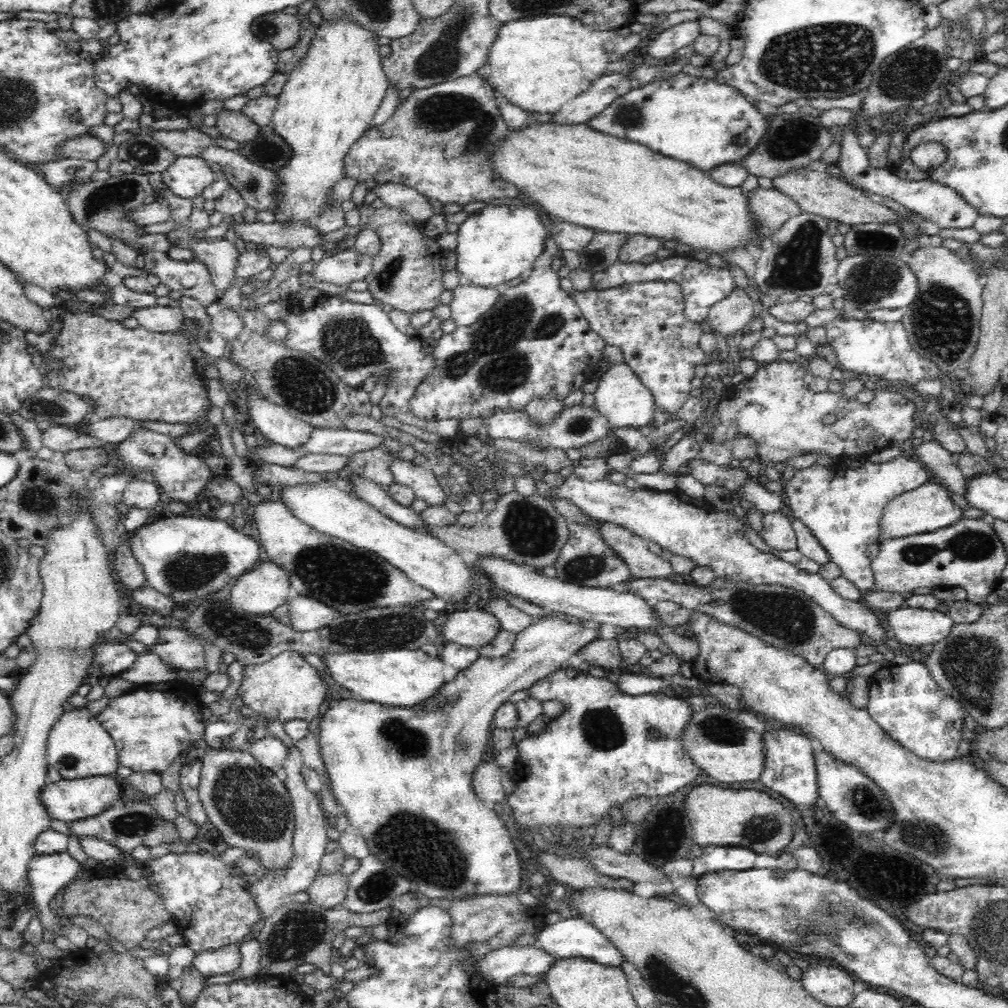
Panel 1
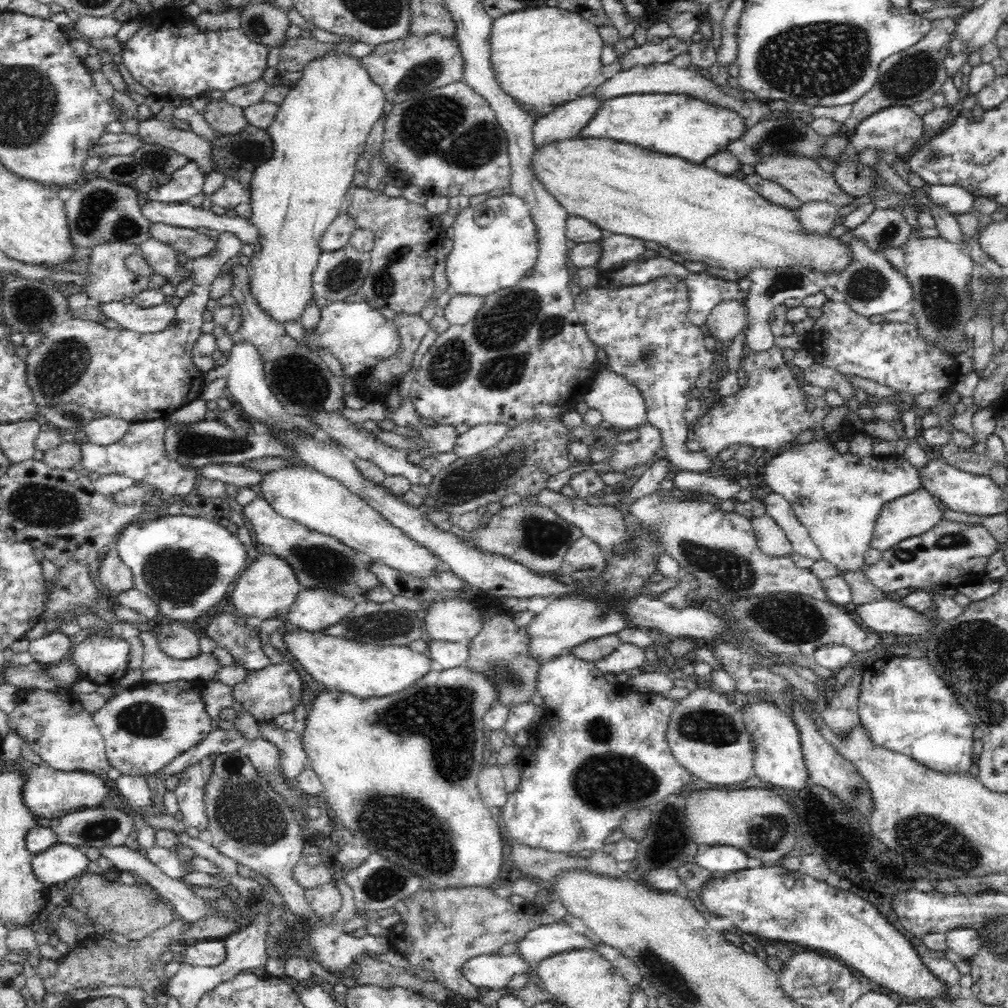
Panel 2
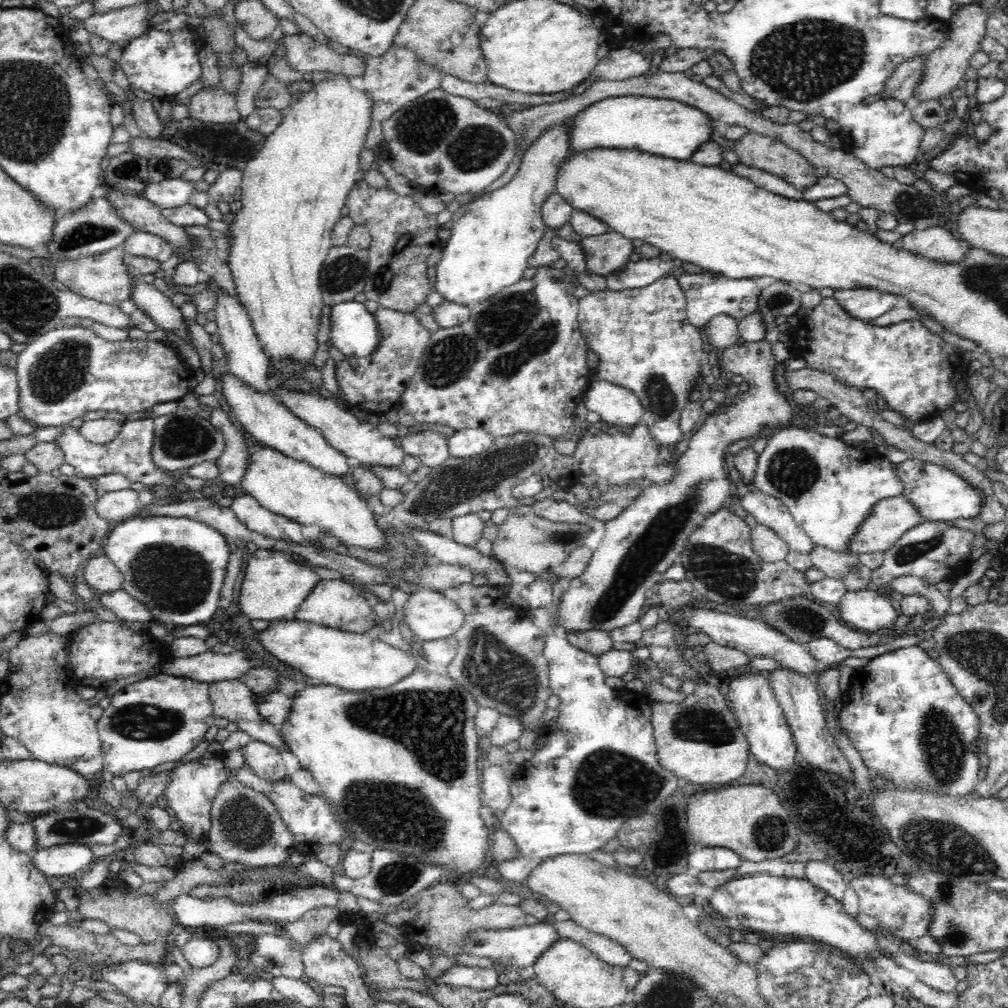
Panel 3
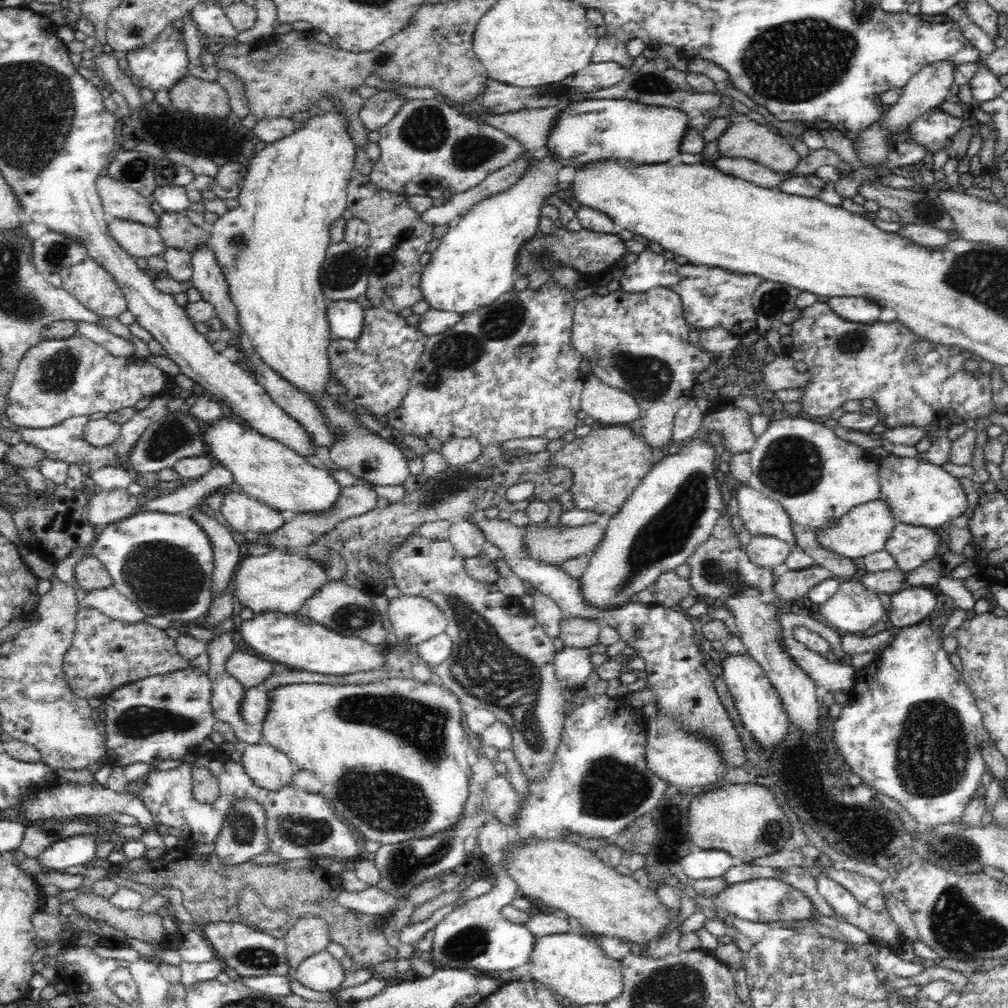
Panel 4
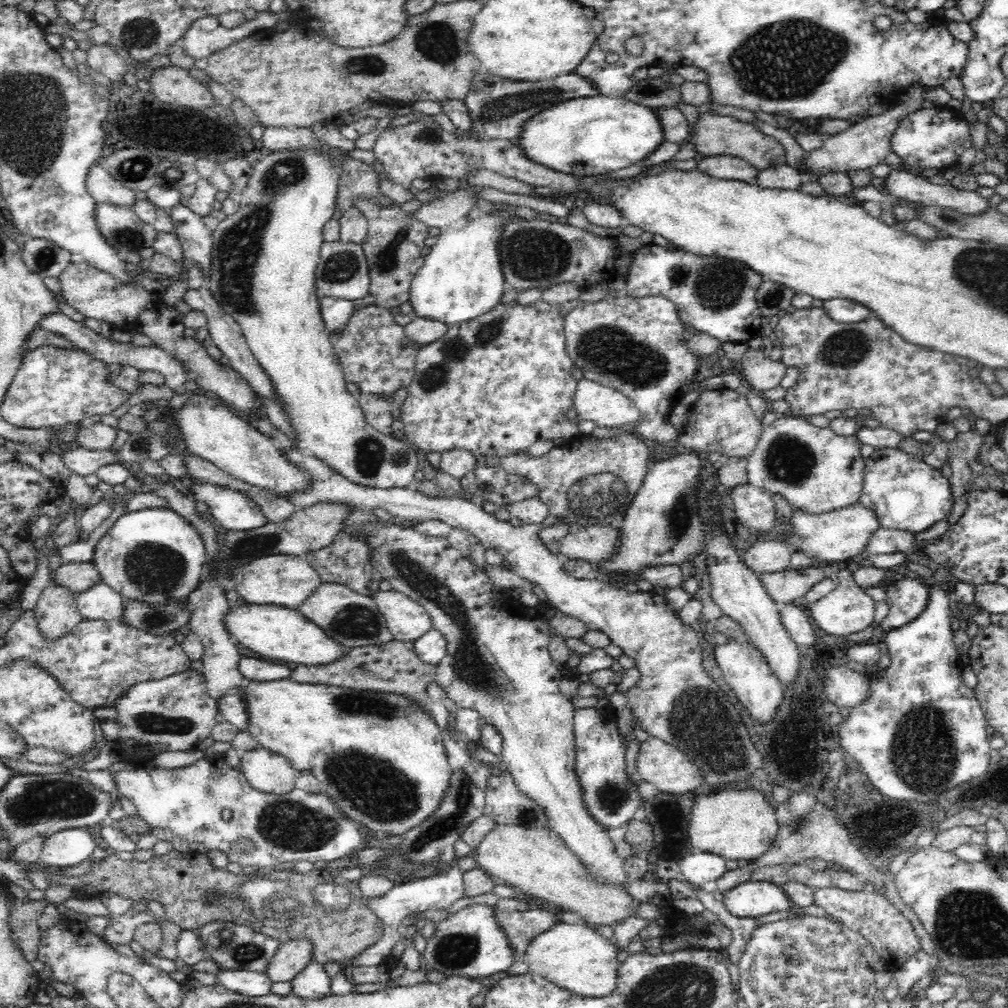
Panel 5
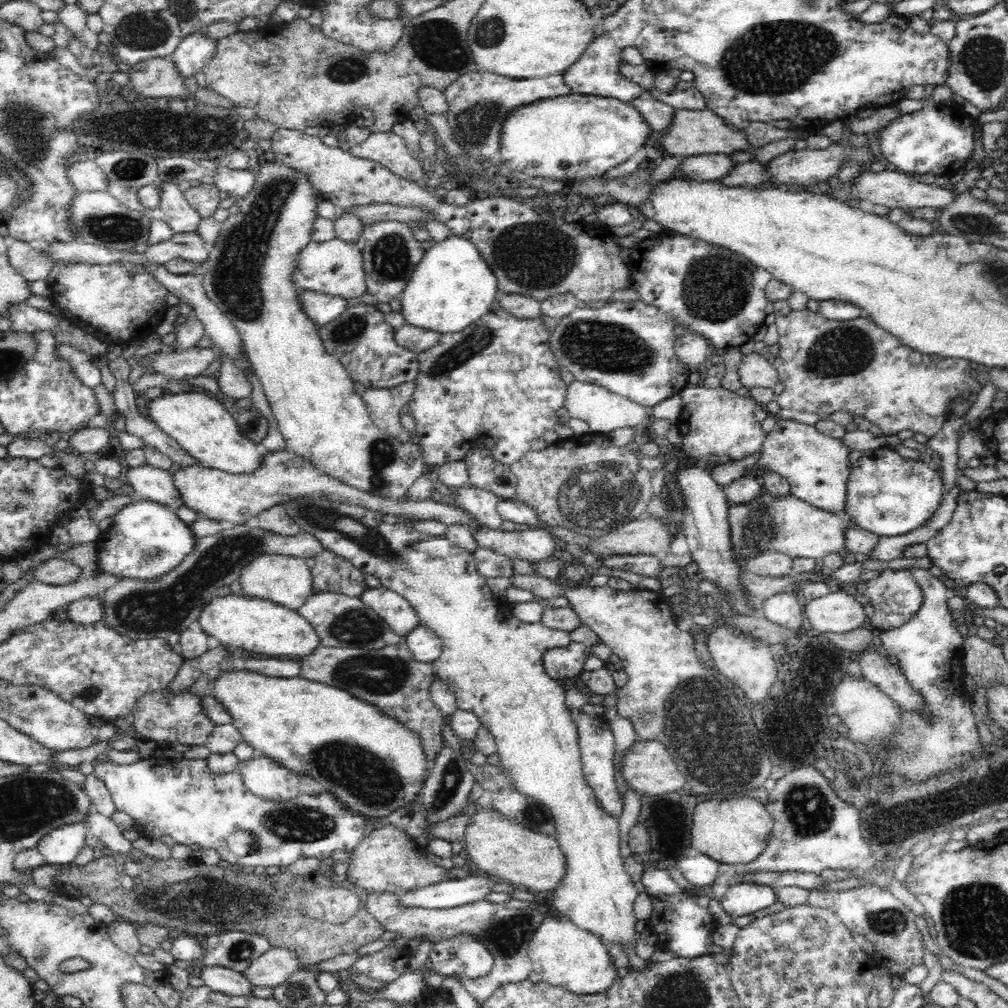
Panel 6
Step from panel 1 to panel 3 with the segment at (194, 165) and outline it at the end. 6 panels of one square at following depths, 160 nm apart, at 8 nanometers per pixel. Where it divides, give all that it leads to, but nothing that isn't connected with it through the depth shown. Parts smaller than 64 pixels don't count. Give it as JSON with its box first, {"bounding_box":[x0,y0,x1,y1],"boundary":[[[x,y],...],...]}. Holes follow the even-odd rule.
{"bounding_box":[141,178,195,210],"boundary":[[[169,178],[162,182],[150,183],[141,195],[158,206],[160,210],[174,208],[188,203],[188,198],[195,190],[194,185],[195,183],[181,178]]]}

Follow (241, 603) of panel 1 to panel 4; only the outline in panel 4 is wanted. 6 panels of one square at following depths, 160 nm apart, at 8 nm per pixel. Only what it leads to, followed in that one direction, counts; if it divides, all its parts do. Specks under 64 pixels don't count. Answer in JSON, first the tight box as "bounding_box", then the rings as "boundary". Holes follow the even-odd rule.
{"bounding_box":[234,551,328,614],"boundary":[[[268,551],[266,554],[243,556],[234,578],[236,598],[250,608],[254,614],[270,611],[296,613],[322,586],[328,582],[323,568],[305,555],[282,551]]]}

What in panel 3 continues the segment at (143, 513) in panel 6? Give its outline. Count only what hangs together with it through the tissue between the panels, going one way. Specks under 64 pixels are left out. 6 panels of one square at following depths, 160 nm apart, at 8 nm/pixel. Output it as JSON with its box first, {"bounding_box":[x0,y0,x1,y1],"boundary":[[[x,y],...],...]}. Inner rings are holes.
{"bounding_box":[101,516,231,626],"boundary":[[[142,516],[131,517],[118,522],[114,530],[105,540],[101,554],[106,555],[124,576],[122,589],[148,607],[152,618],[158,622],[167,622],[178,626],[202,625],[210,620],[218,608],[223,578],[231,550],[226,544],[228,540],[220,532],[205,523],[188,518],[173,516]]]}

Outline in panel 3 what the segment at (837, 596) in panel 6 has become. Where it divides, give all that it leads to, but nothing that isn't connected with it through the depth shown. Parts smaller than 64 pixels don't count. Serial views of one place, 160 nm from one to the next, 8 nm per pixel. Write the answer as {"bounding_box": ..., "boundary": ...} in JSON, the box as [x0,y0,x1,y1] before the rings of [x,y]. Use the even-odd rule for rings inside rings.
{"bounding_box":[838,590,898,633],"boundary":[[[873,590],[846,592],[838,606],[839,617],[851,629],[873,633],[877,630],[888,632],[888,627],[894,624],[898,615],[892,602],[880,596]]]}

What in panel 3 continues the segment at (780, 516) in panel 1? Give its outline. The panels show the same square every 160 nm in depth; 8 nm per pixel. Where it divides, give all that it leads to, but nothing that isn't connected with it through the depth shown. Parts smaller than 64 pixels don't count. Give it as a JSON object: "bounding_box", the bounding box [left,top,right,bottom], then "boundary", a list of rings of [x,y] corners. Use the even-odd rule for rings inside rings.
{"bounding_box":[750,524,790,562],"boundary":[[[757,524],[752,528],[750,544],[762,562],[785,560],[790,551],[787,542],[784,542],[774,531],[764,525]]]}

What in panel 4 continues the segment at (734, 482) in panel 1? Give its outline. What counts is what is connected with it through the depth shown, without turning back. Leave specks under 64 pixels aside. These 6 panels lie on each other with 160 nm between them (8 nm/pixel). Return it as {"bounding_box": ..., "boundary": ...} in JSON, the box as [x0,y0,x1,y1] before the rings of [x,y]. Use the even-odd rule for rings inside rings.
{"bounding_box":[571,286,717,450],"boundary":[[[658,286],[652,288],[652,290],[646,290],[642,292],[626,292],[621,288],[617,291],[609,292],[607,295],[592,294],[584,297],[581,301],[576,303],[574,314],[573,314],[573,325],[571,330],[571,341],[573,342],[574,350],[577,350],[583,358],[590,363],[591,373],[597,376],[602,382],[605,382],[608,386],[618,388],[626,391],[628,394],[633,395],[636,402],[640,405],[640,416],[637,424],[642,432],[642,438],[644,442],[648,443],[651,447],[658,446],[667,450],[666,444],[671,439],[673,433],[673,422],[678,410],[684,406],[690,399],[694,397],[693,390],[694,384],[700,381],[706,372],[706,368],[711,362],[716,360],[717,354],[706,352],[699,346],[690,343],[688,340],[688,333],[692,330],[692,326],[688,324],[685,319],[683,302],[681,301],[680,295],[669,288]]]}

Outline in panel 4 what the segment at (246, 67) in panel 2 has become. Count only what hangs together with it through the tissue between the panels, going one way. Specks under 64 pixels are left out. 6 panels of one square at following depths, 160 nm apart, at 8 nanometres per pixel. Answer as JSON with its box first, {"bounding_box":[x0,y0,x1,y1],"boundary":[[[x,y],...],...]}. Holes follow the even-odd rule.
{"bounding_box":[126,25,189,92],"boundary":[[[170,25],[154,43],[127,52],[126,59],[128,59],[130,75],[138,86],[156,92],[158,90],[168,91],[170,87],[189,74],[186,43],[182,30],[176,29],[178,28]]]}

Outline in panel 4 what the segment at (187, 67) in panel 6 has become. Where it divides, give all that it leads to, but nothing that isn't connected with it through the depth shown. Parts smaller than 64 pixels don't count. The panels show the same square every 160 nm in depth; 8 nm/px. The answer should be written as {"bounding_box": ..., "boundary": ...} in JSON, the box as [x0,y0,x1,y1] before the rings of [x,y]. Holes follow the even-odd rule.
{"bounding_box":[191,1,238,40],"boundary":[[[208,1],[199,3],[191,12],[194,24],[206,39],[216,37],[222,37],[225,40],[237,39],[238,30],[228,21],[224,15],[224,8],[218,3]]]}

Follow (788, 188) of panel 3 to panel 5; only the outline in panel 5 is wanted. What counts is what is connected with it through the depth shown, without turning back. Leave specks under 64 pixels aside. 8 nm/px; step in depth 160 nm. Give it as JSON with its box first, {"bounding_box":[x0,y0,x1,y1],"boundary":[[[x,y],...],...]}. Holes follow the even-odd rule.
{"bounding_box":[697,153,759,185],"boundary":[[[726,153],[704,157],[697,162],[697,169],[705,171],[712,178],[742,181],[751,185],[757,184],[757,174],[759,173],[759,169],[750,166],[749,162]]]}

